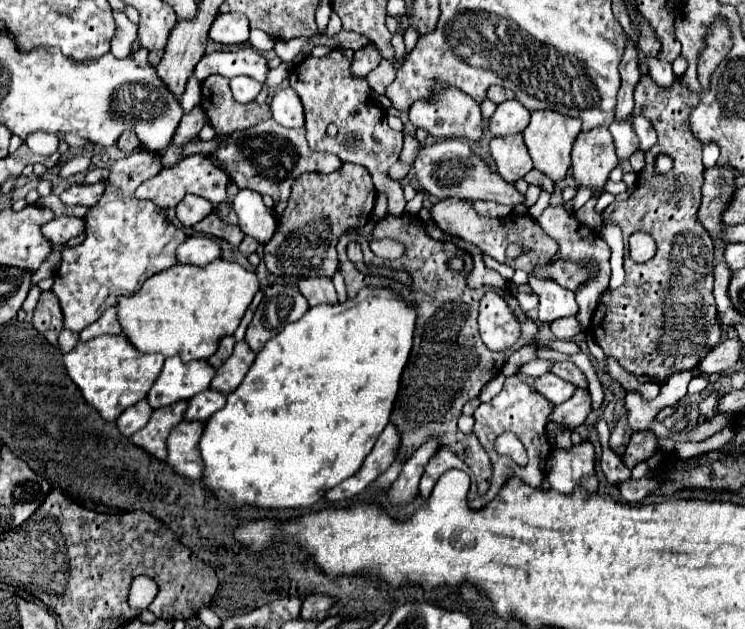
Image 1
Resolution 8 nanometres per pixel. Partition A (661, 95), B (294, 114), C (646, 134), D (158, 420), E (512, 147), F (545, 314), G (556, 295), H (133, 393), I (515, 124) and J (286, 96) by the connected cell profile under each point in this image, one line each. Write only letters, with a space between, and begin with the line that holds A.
A
B J
C
D
E
F G
H
I

